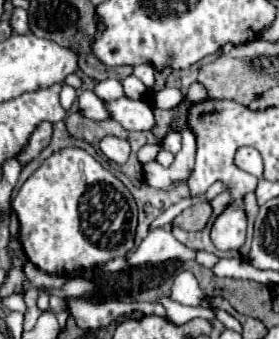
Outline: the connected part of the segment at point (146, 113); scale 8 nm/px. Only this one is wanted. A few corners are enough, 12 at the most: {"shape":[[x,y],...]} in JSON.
{"shape":[[128,97],[106,103],[124,129],[148,131],[154,113],[146,101]]}

